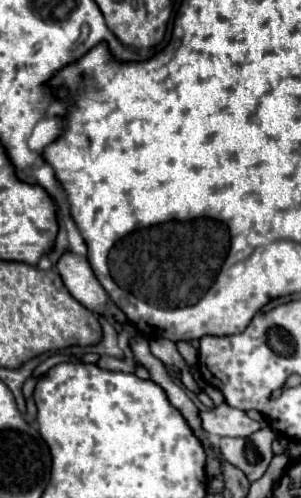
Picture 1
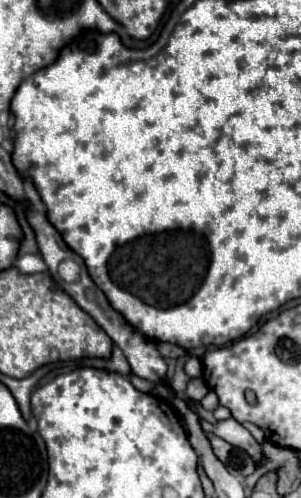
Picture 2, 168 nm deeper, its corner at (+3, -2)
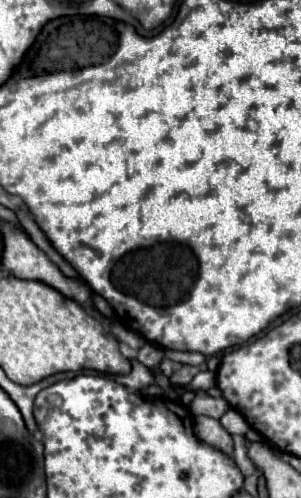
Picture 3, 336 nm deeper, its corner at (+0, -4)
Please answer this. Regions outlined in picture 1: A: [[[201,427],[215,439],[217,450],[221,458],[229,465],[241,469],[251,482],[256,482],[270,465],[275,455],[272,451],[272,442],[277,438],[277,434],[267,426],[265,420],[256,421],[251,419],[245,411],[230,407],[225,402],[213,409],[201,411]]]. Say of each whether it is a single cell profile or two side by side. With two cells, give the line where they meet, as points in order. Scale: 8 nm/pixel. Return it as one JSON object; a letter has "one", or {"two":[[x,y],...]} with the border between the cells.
{"A":{"two":[[267,426],[259,428],[248,436],[221,436],[215,439]]}}

